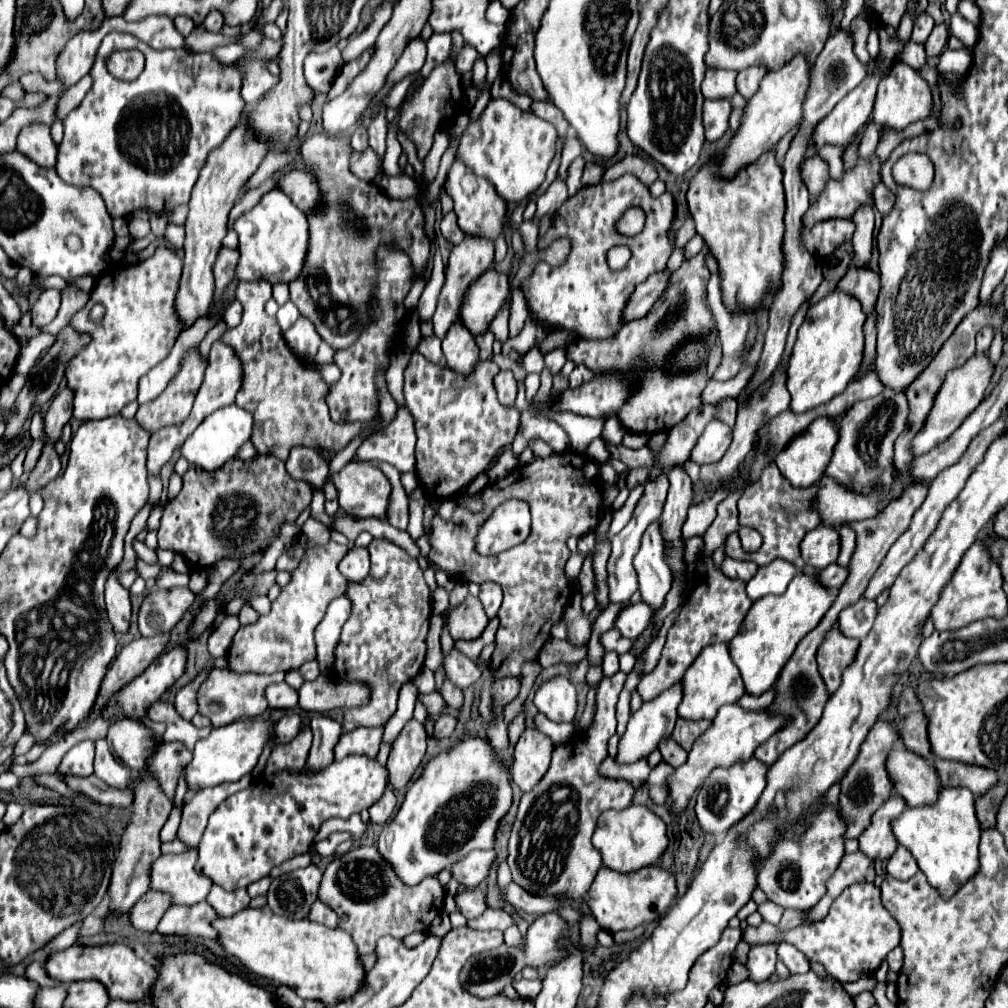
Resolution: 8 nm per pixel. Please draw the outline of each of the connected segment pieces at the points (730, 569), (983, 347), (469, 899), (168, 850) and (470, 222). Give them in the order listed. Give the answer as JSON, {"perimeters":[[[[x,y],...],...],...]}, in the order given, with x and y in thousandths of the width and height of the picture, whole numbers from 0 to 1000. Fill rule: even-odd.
{"perimeters":[[[[719,552],[717,560],[715,560],[715,565],[719,567],[719,571],[727,571],[727,573],[733,573],[737,577],[745,575],[745,571],[751,567],[751,563],[753,562],[745,556],[729,556],[723,552]]],[[[975,323],[969,333],[969,349],[979,349],[979,345],[983,343],[983,337],[985,337],[985,325]]],[[[461,881],[459,885],[453,885],[451,895],[453,895],[453,903],[461,911],[473,911],[483,903],[481,887],[475,881]]],[[[178,831],[160,837],[160,845],[162,845],[162,847],[178,847],[178,845],[182,845],[182,843],[186,843],[186,841],[188,841],[188,839],[182,837]]],[[[451,159],[449,165],[447,165],[447,169],[443,171],[441,188],[443,188],[443,192],[447,192],[447,196],[449,196],[449,200],[451,200],[451,212],[453,212],[453,216],[455,216],[455,226],[457,226],[463,234],[493,238],[493,234],[495,234],[495,232],[499,230],[499,226],[501,226],[503,202],[501,202],[501,198],[493,192],[491,185],[489,185],[485,179],[471,175],[465,167],[459,167],[459,163],[455,163],[455,159]]]]}

